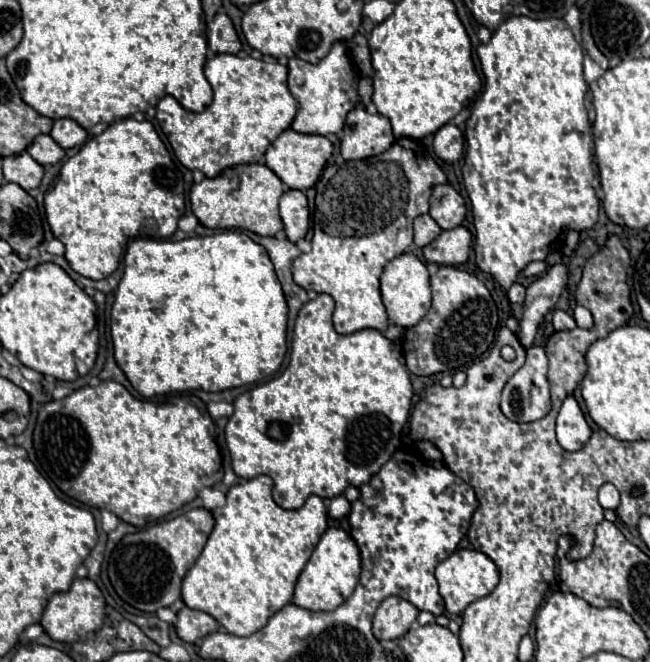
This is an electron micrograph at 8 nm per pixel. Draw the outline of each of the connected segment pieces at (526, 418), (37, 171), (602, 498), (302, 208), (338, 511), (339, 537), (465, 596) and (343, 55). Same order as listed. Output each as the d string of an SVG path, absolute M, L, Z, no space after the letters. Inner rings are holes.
M531 345L527 349L527 361L525 365L507 381L503 387L501 397L501 411L517 423L531 423L537 419L543 419L551 409L549 399L549 383L547 383L547 355L541 345Z
M21 151L3 159L3 175L7 181L21 185L25 191L31 191L41 183L43 165L39 165L27 151Z
M605 483L599 489L599 503L603 509L617 509L619 507L619 491L613 483Z
M289 189L279 201L281 219L285 223L285 235L291 243L297 243L305 237L309 229L309 205L303 191Z
M339 495L339 497L335 497L335 499L331 501L331 505L329 505L329 515L331 515L333 519L341 519L341 517L345 517L345 515L349 513L349 509L351 509L351 503L345 499L345 495Z
M329 527L315 547L309 563L299 575L293 603L311 611L331 611L339 607L355 589L361 573L361 553L351 535L339 527Z
M459 549L449 559L441 561L437 565L435 577L437 577L437 583L439 583L439 593L445 601L445 609L453 615L461 615L469 603L489 595L497 587L499 569L485 553L475 551L475 549Z
M335 43L331 53L317 65L311 65L299 57L289 59L289 91L299 101L299 111L293 121L293 129L299 133L329 135L339 133L345 125L347 113L357 105L359 75L353 71L345 43Z

